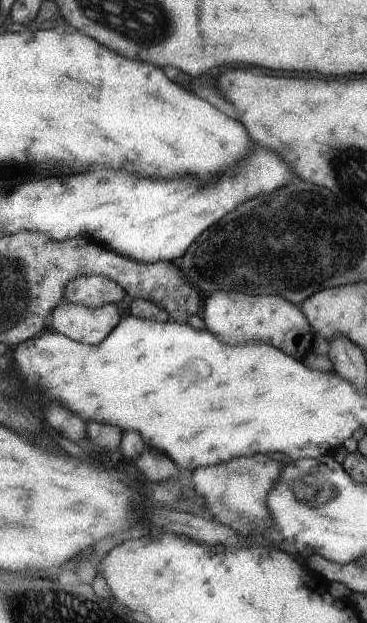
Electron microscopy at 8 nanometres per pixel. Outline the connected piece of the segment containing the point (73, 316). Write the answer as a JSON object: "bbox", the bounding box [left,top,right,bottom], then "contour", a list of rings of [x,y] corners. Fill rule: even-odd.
{"bbox":[51,302,119,344],"contour":[[[61,302],[51,312],[51,331],[64,335],[69,339],[84,344],[97,344],[103,341],[108,333],[119,324],[119,309],[114,303],[101,305],[101,307],[85,307],[71,302]]]}

